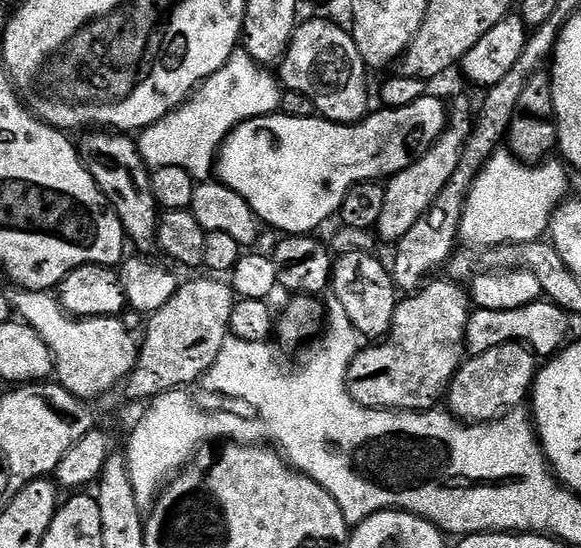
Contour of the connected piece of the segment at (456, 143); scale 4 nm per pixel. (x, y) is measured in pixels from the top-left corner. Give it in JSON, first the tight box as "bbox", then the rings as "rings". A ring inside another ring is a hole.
{"bbox":[377,99,473,245],"rings":[[[459,99],[449,107],[449,122],[444,129],[443,134],[435,140],[433,146],[421,156],[413,165],[409,165],[409,169],[405,169],[401,173],[391,176],[385,183],[385,206],[381,212],[381,221],[377,228],[377,234],[383,239],[388,239],[391,245],[395,245],[399,239],[405,237],[405,233],[409,232],[414,225],[417,224],[418,219],[430,209],[435,198],[445,188],[446,182],[453,176],[453,171],[457,169],[459,163],[459,156],[466,147],[469,141],[470,133],[472,131],[473,112],[471,113],[471,103],[467,99]]]}

